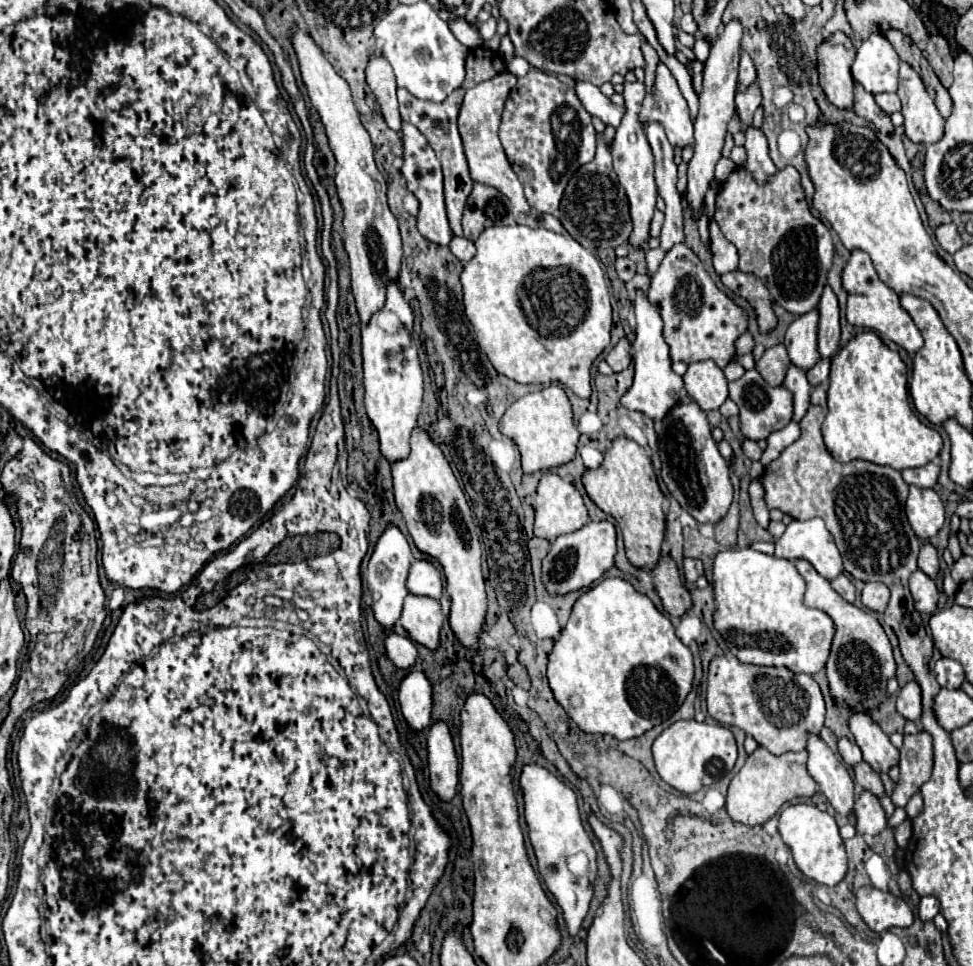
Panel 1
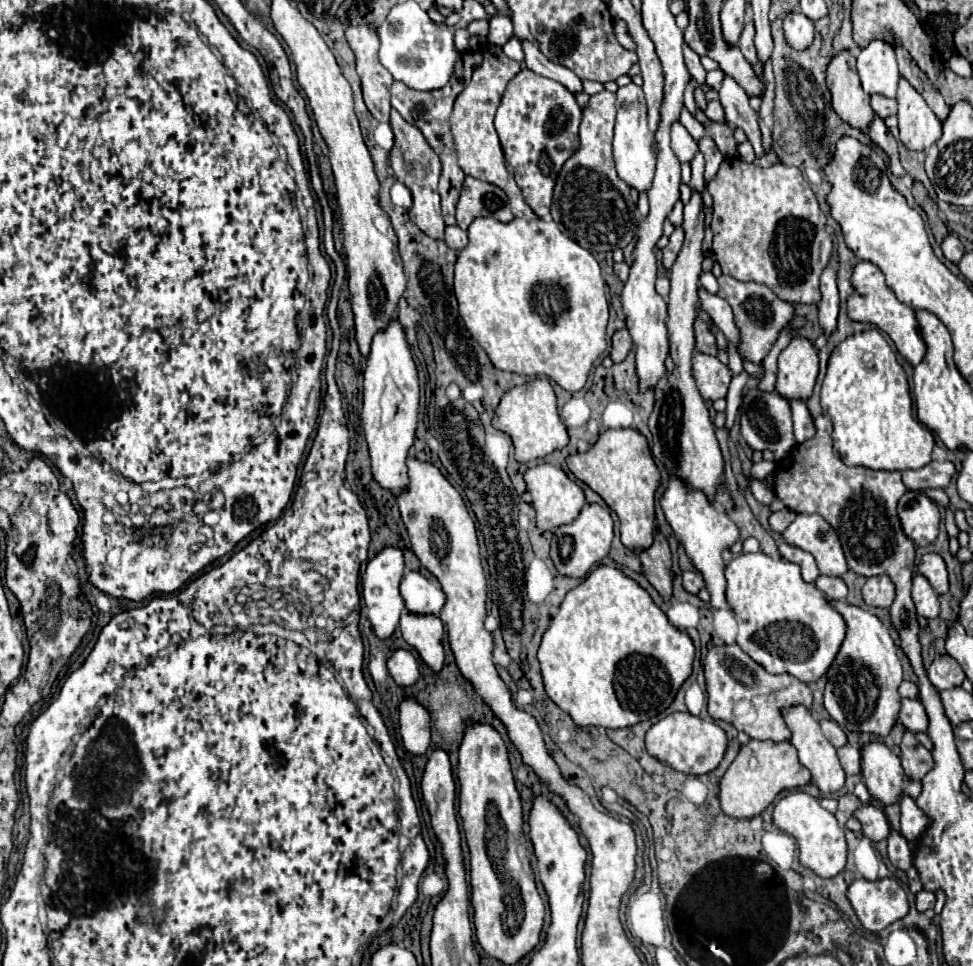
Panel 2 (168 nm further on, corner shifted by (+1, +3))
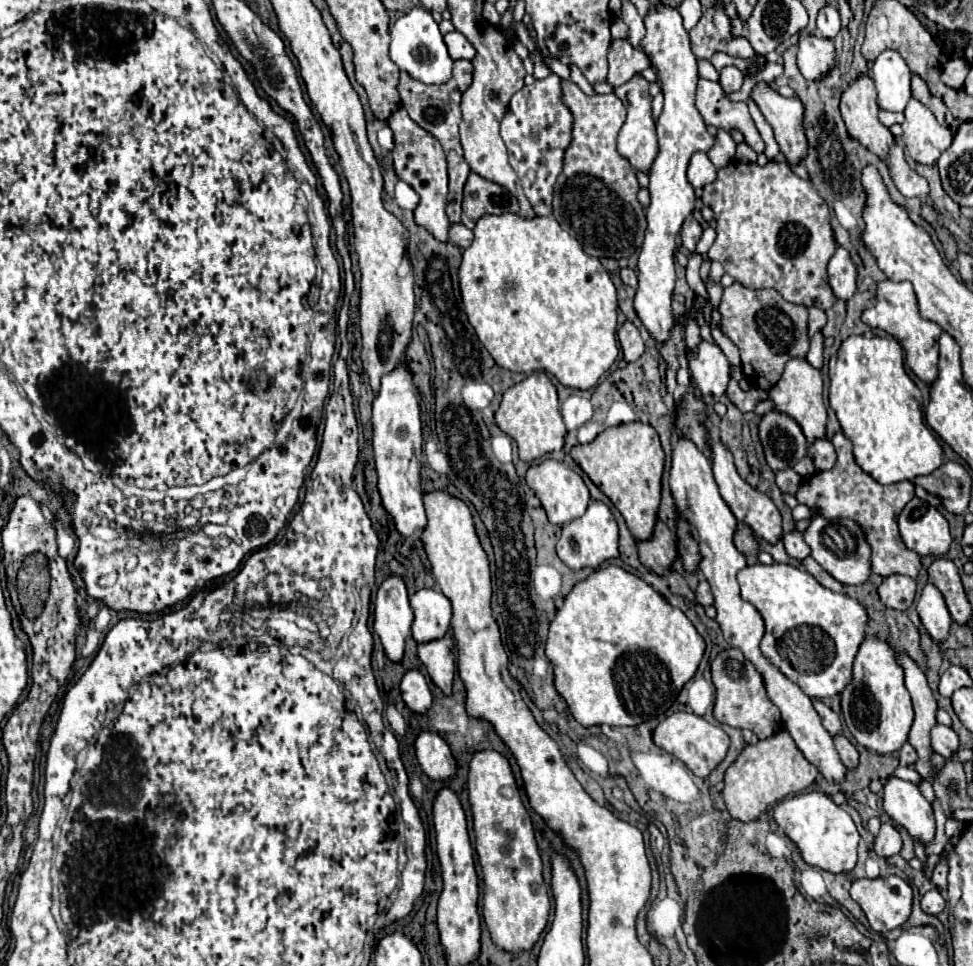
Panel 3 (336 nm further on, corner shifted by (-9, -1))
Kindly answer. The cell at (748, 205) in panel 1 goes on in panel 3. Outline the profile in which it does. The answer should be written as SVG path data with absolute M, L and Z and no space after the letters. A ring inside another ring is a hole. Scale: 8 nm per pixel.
M732 160L718 170L716 182L704 186L702 202L714 210L718 238L710 248L710 260L718 260L726 274L746 288L774 288L784 300L792 304L832 308L836 296L828 284L826 264L836 250L834 232L830 226L830 212L812 182L798 178L784 160L770 160L766 166L744 164Z

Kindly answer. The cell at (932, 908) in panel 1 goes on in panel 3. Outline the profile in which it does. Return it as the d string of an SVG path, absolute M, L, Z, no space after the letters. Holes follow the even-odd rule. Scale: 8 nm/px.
M932 888L930 892L926 892L922 896L922 900L920 900L920 908L926 914L940 914L944 910L944 906L946 906L946 900L942 898L942 894L936 888Z

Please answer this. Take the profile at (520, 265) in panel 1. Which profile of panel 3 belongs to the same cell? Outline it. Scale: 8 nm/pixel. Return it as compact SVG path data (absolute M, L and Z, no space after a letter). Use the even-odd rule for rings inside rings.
M486 214L482 216L476 226L474 226L474 240L472 244L462 252L462 264L458 268L458 278L460 278L460 294L462 294L462 304L468 316L468 322L472 324L472 328L476 330L476 336L480 338L480 342L484 344L484 348L488 348L488 352L492 354L494 362L510 372L536 372L536 370L544 370L550 372L558 378L560 384L570 386L570 388L578 388L578 390L588 390L592 388L598 378L614 364L616 356L618 356L618 340L616 340L616 314L618 314L618 304L616 304L616 288L608 276L608 272L602 268L598 258L588 256L582 246L578 244L576 238L572 238L566 230L560 228L560 224L552 218L532 218L526 220L518 214Z

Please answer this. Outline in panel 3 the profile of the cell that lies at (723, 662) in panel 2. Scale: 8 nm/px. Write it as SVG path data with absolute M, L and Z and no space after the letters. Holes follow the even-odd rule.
M726 648L722 650L710 664L712 670L712 682L716 686L716 702L714 702L714 718L722 724L734 726L734 728L748 728L754 730L758 738L768 738L776 734L782 728L780 712L778 708L768 700L764 692L762 676L748 664L744 654L738 648Z

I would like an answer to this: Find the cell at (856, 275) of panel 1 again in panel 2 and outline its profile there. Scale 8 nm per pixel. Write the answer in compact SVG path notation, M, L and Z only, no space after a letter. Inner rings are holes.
M860 260L856 266L854 266L854 272L852 272L852 286L854 286L854 296L847 299L847 314L850 320L856 320L856 322L868 322L868 324L874 324L878 326L882 332L886 332L894 346L898 348L898 352L912 364L916 366L922 358L924 358L924 352L926 352L926 344L922 340L922 334L920 334L920 326L916 322L916 316L914 316L914 310L906 304L902 304L894 292L886 286L884 282L884 274L880 272L878 266L874 266L872 262L866 262L866 260Z

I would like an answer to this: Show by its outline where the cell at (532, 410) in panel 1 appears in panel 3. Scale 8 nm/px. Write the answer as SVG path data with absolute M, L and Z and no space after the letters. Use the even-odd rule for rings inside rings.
M532 372L526 380L508 388L502 396L500 408L494 412L494 420L502 432L514 438L518 446L518 456L524 462L542 458L548 452L562 450L566 426L560 414L560 404L556 396L556 388L546 376L546 372Z

